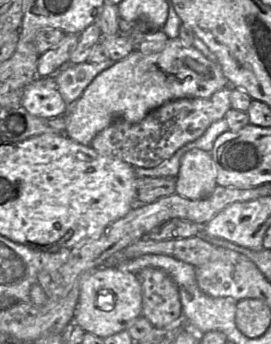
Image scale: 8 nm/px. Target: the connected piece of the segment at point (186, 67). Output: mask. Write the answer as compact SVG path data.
M180 38L169 39L161 51L155 53L133 51L97 75L80 98L73 105L69 105L65 114L67 115L66 135L80 144L91 146L93 138L116 119L139 123L151 111L167 102L182 98L208 98L228 86L229 82L217 61L209 60L194 46L186 46Z

